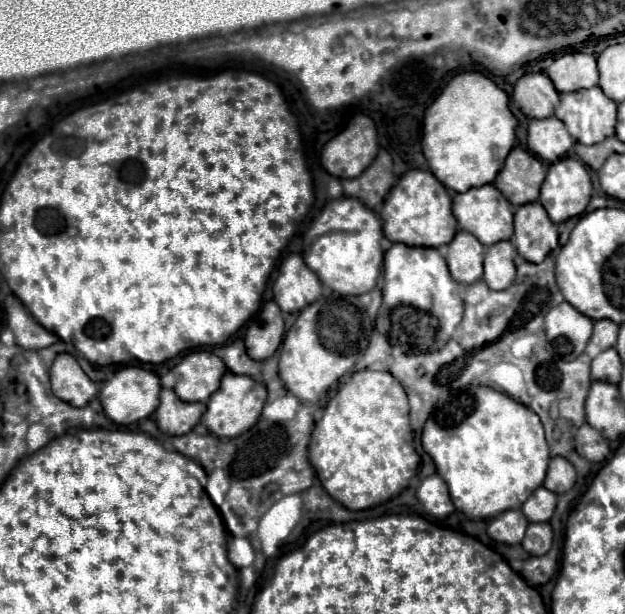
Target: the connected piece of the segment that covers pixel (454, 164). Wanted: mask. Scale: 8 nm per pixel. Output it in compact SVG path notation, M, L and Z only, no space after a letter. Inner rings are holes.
M478 71L450 79L432 105L424 111L422 153L434 177L448 189L462 193L470 187L494 183L510 149L516 143L518 119L508 107L508 95Z

